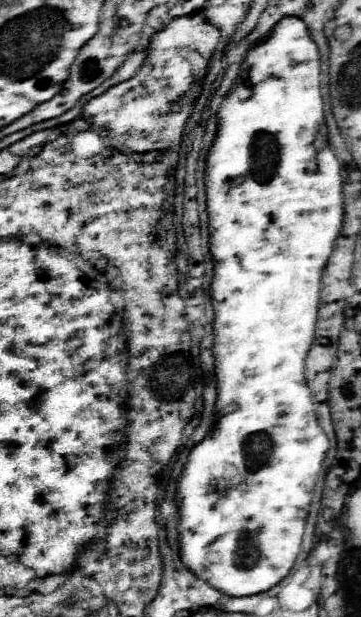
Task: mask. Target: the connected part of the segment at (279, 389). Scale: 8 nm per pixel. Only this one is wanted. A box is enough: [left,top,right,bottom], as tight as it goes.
[175,16,343,596]

